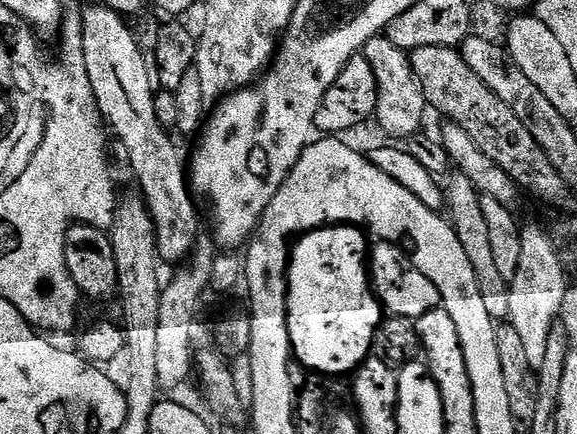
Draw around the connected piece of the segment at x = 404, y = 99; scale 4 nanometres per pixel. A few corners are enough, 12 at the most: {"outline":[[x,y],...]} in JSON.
{"outline":[[387,36],[363,56],[375,72],[375,122],[390,139],[422,129],[427,103],[406,51]]}

